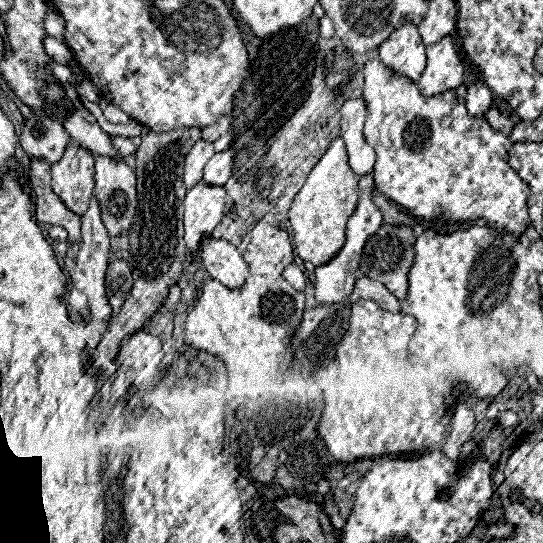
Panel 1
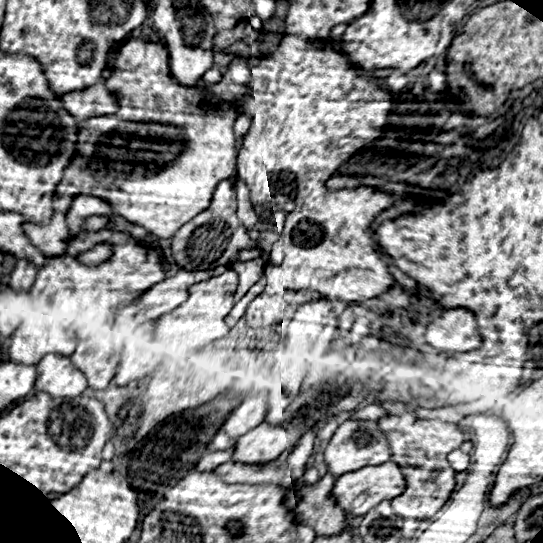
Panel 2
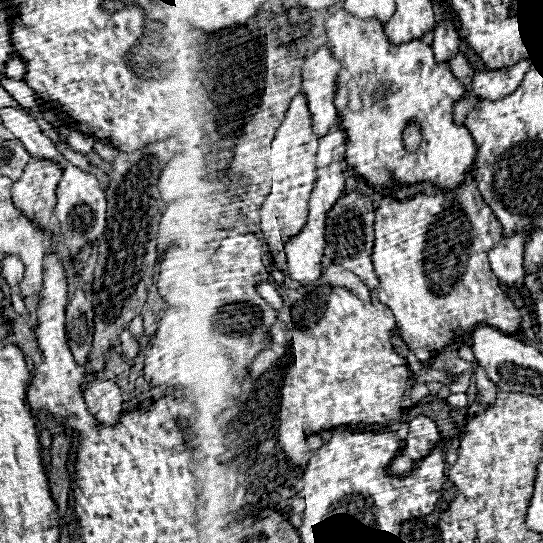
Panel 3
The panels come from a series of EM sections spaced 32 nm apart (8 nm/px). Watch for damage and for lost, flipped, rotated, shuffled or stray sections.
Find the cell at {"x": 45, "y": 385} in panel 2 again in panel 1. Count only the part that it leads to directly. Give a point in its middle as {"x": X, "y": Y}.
{"x": 405, "y": 52}

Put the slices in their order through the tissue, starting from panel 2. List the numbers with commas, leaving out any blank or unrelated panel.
2, 3, 1

